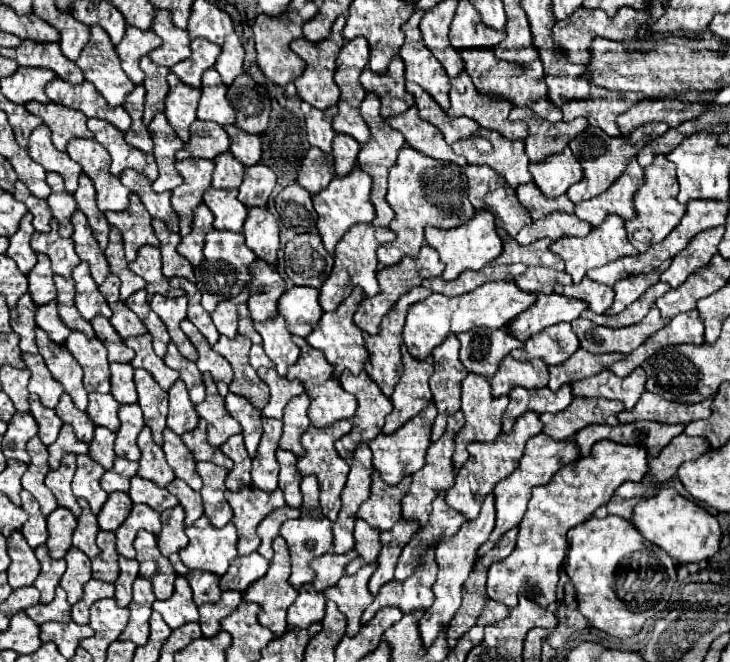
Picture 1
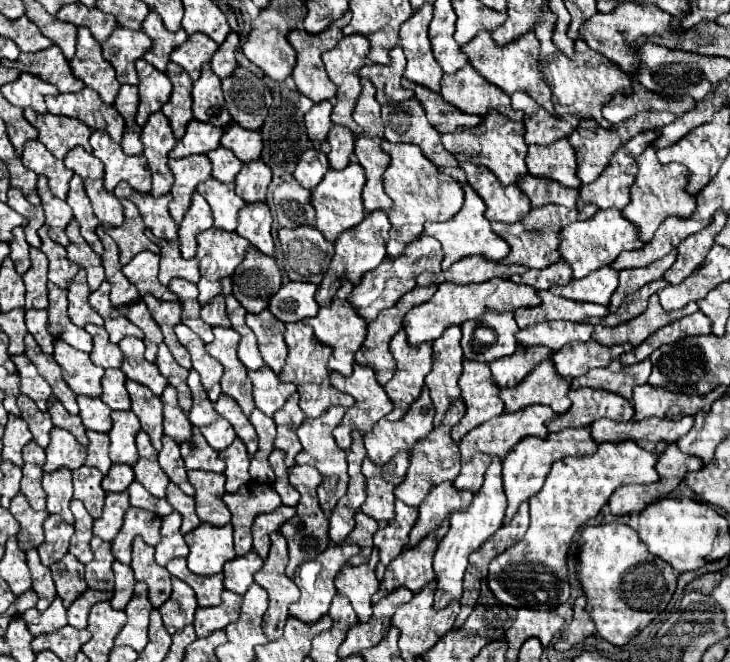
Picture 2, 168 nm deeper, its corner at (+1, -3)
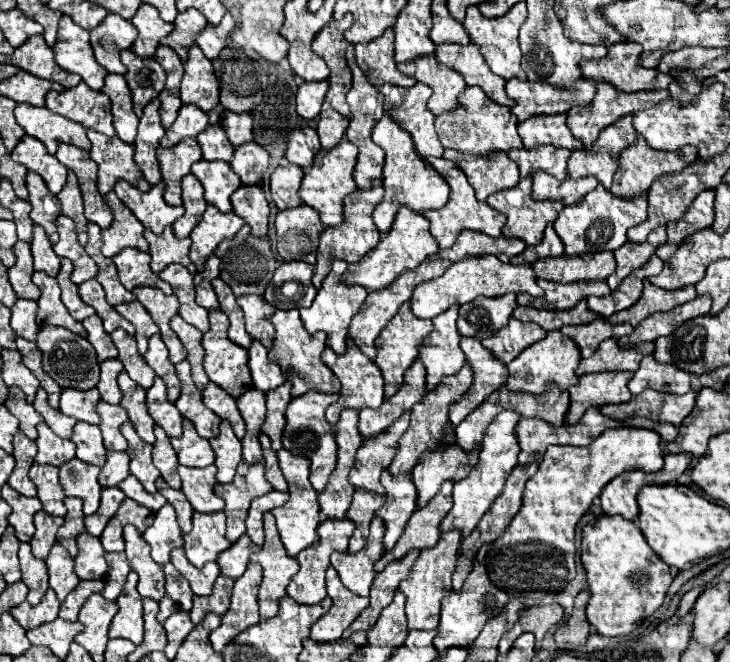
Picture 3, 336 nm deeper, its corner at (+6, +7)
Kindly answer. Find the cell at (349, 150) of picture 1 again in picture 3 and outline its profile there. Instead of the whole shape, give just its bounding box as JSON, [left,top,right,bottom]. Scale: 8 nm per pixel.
[316,104,350,150]

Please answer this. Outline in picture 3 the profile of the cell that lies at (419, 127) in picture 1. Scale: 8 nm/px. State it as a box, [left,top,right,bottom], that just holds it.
[380,82,444,156]

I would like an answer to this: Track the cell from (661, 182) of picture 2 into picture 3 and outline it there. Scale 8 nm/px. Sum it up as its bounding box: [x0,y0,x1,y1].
[610,136,698,198]

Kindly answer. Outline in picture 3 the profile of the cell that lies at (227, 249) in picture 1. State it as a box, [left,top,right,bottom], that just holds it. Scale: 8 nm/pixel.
[190,206,244,270]

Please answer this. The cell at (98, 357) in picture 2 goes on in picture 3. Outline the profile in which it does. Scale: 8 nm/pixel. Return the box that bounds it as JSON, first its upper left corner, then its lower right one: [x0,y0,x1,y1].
[82,316,118,362]

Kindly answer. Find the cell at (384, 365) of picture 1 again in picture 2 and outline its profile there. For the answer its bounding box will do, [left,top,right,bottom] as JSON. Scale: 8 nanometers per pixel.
[357,286,435,386]

